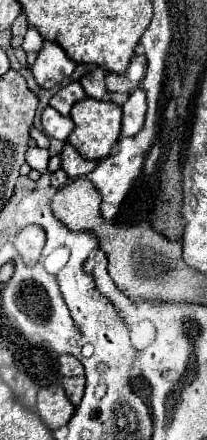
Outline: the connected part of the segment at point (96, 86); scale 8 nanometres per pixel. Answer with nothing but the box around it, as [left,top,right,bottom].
[80,67,106,99]

